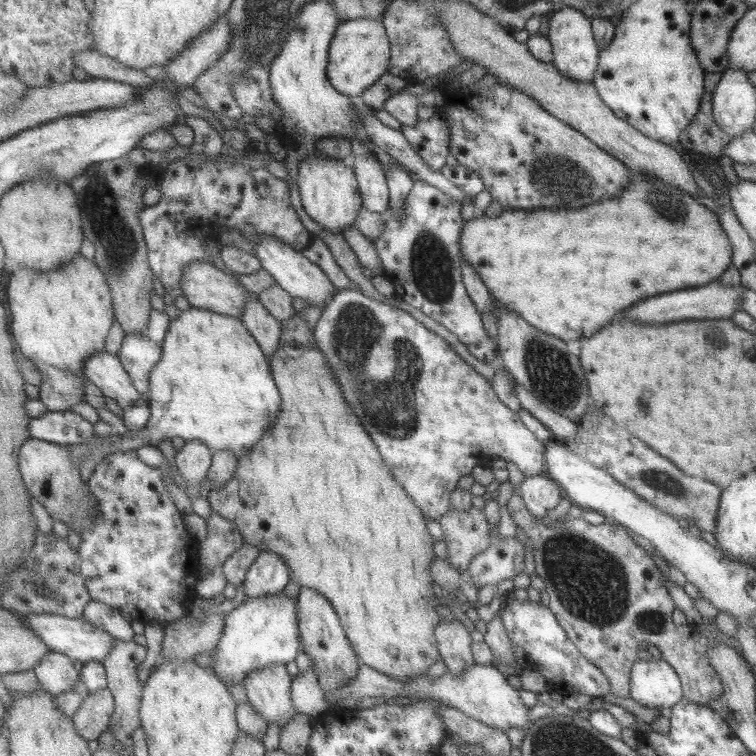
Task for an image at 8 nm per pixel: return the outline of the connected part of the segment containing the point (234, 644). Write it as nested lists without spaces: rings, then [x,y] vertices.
[[[282,591],[277,595],[246,599],[237,609],[228,613],[224,636],[210,662],[218,675],[227,684],[230,681],[245,683],[252,672],[296,660],[304,648],[299,609],[299,596],[290,598]]]

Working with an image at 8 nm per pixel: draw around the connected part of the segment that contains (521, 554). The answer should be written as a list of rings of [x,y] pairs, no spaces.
[[[495,537],[489,548],[478,556],[474,556],[472,563],[467,569],[472,577],[471,584],[478,590],[485,586],[492,586],[496,588],[501,581],[514,579],[517,574],[522,573],[525,567],[525,547],[520,544],[517,538]]]

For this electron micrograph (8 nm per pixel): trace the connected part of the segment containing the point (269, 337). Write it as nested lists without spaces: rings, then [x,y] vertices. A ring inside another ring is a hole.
[[[254,294],[250,295],[250,303],[246,305],[246,316],[243,319],[266,354],[272,358],[281,347],[283,322],[270,312],[260,296]]]

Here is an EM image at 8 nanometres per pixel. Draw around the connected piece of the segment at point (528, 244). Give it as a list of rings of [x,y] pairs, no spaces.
[[[640,173],[630,176],[630,183],[626,185],[626,189],[622,194],[612,196],[610,200],[598,200],[594,204],[588,204],[588,206],[580,208],[580,210],[546,210],[546,207],[532,210],[508,209],[503,210],[500,216],[488,216],[485,214],[480,218],[465,221],[464,226],[462,226],[462,232],[460,232],[460,245],[462,245],[460,253],[462,253],[463,260],[461,266],[463,283],[480,314],[484,314],[486,311],[496,313],[492,310],[492,307],[505,306],[510,311],[518,312],[520,317],[526,319],[530,325],[536,327],[540,332],[568,343],[580,342],[581,338],[590,338],[600,328],[610,325],[610,322],[620,312],[628,310],[630,306],[634,306],[640,300],[646,300],[646,298],[656,296],[656,294],[666,292],[666,290],[682,290],[682,288],[704,286],[716,281],[733,264],[733,246],[721,225],[719,216],[714,211],[710,211],[680,188],[668,185],[668,183],[662,183],[660,179],[654,178],[654,175],[640,175]]]

